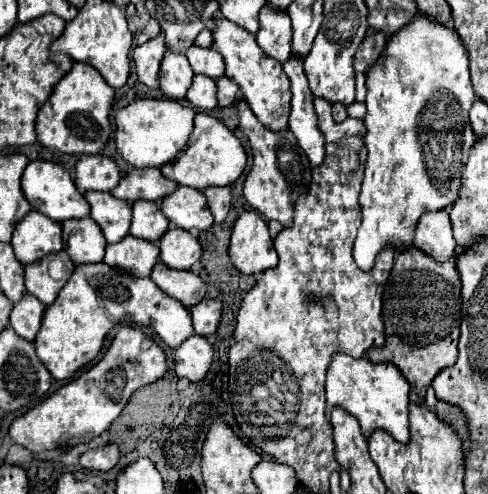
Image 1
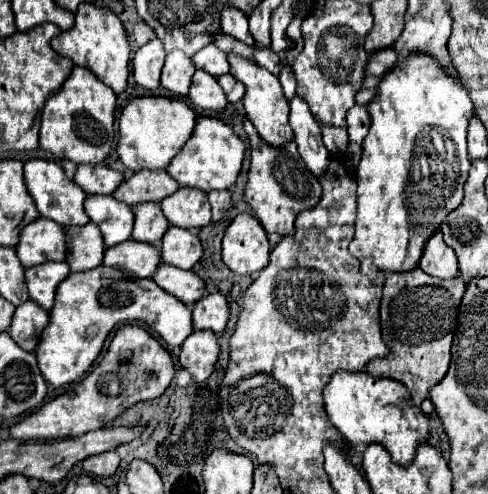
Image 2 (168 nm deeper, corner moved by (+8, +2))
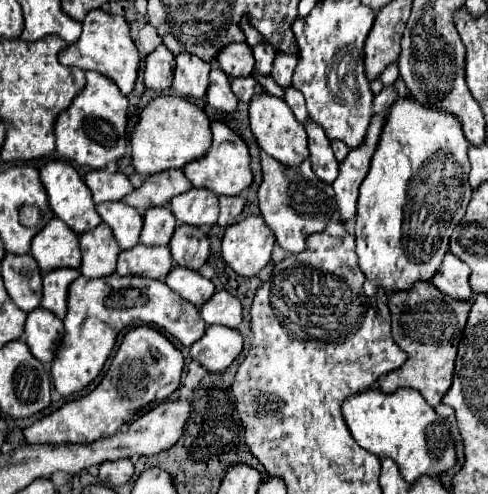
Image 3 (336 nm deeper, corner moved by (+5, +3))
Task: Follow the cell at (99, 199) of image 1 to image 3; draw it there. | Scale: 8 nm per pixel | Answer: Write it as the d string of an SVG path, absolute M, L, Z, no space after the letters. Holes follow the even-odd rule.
M111 202L111 204L99 204L97 212L101 220L113 230L113 236L121 250L129 250L135 244L139 244L143 216L135 208L123 202Z

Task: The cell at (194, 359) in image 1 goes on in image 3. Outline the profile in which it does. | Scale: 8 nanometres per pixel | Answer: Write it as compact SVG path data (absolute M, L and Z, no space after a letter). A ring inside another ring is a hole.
M207 326L205 334L191 346L189 354L207 372L223 372L243 350L243 338L237 330L225 326Z

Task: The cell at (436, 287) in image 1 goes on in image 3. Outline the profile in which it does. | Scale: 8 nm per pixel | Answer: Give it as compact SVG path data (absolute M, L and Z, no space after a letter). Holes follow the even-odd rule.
M419 282L413 284L407 292L391 292L387 306L391 310L393 340L401 350L407 352L407 360L395 372L379 376L377 386L383 392L413 388L423 394L429 406L437 406L451 386L457 344L463 334L471 304L463 304L463 300L443 296L431 282Z

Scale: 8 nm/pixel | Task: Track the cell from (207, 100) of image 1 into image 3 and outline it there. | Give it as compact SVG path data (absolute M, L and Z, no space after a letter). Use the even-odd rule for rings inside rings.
M219 66L211 68L209 74L209 88L205 94L205 100L209 106L221 110L221 112L233 112L237 108L237 98L231 92L231 84L229 78L225 76L223 70L219 70Z

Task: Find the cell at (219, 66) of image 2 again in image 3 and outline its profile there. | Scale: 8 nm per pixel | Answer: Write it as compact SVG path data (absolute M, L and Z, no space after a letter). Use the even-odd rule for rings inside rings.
M227 44L227 48L219 50L219 56L215 56L215 64L231 78L245 78L253 72L253 54L251 48L243 44Z

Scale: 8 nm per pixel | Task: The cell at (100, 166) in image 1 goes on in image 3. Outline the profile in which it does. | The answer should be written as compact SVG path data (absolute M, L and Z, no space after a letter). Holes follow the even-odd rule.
M91 170L85 174L85 184L93 194L95 204L121 200L125 194L133 190L131 182L121 172L107 172L107 170Z

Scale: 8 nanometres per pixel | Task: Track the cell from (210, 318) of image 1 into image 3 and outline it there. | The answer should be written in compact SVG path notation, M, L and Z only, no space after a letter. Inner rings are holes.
M215 292L201 308L201 318L207 326L221 324L227 328L237 328L241 324L241 302L229 292Z

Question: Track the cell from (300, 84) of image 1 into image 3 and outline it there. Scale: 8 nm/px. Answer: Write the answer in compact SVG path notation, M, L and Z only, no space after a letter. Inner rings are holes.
M311 118L305 124L307 136L309 136L309 158L311 158L311 166L313 172L317 174L319 180L333 184L337 178L337 166L339 162L333 156L329 138L325 136L323 128L319 128Z

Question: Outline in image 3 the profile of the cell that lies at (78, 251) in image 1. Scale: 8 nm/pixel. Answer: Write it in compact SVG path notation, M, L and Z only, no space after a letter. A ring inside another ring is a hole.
M99 224L97 228L83 232L79 236L79 246L83 254L79 270L85 278L101 278L115 272L119 246L107 224Z

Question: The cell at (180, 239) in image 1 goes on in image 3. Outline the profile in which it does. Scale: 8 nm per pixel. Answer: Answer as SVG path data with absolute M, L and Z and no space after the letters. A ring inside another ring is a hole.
M181 224L173 232L169 250L177 266L199 270L209 256L209 238L201 228Z

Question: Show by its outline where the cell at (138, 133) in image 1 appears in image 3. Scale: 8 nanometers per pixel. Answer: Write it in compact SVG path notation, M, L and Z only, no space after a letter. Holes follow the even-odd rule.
M157 96L141 110L135 128L131 130L131 164L135 166L139 174L151 176L151 174L157 174L169 168L183 168L187 162L203 156L209 146L211 146L209 118L205 116L201 108L197 108L195 104L179 96Z

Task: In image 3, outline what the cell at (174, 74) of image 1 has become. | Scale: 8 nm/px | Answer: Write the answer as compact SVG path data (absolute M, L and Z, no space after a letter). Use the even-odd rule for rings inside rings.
M181 52L175 56L175 72L173 72L173 92L183 98L203 98L209 86L209 70L211 64L191 56L189 52Z

